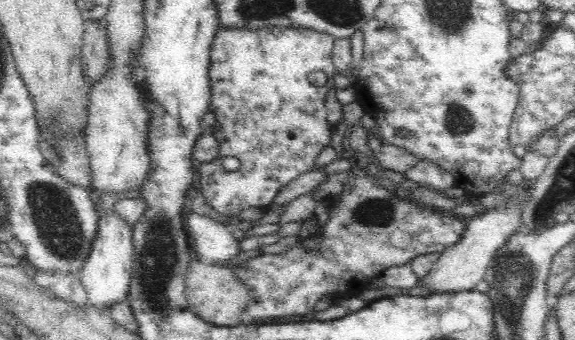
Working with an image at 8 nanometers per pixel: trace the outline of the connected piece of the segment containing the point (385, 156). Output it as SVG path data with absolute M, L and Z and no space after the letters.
M377 135L368 136L368 145L380 169L405 172L417 164L417 157L398 146L385 143Z

